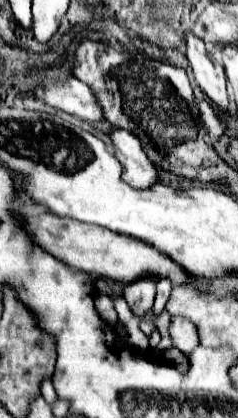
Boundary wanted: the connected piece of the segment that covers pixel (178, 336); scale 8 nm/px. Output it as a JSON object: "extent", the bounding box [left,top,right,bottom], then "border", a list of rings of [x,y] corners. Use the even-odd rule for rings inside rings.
{"extent":[169,317,199,355],"border":[[[171,317],[171,325],[169,325],[169,337],[173,341],[173,347],[177,347],[179,351],[183,351],[185,355],[191,353],[191,349],[195,349],[199,345],[199,337],[197,337],[197,329],[191,321],[187,321],[185,317]]]}

